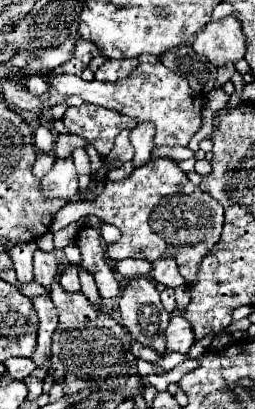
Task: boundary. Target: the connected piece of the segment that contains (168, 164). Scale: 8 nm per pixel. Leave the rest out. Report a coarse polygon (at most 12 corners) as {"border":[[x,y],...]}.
{"border":[[150,157],[50,229],[96,215],[110,259],[172,257],[186,283],[218,243],[222,205]]}

